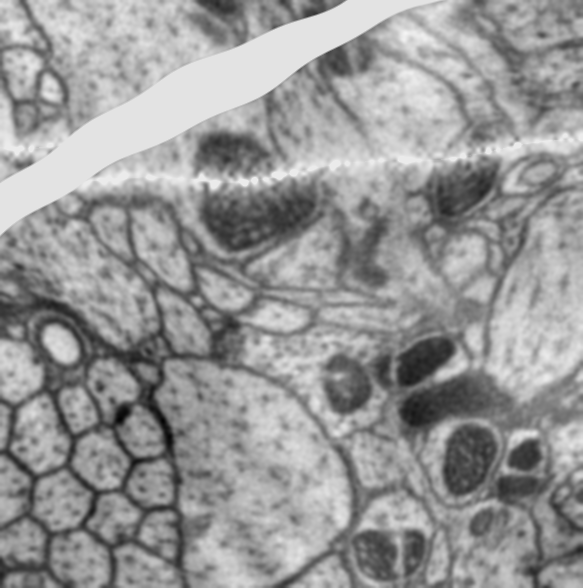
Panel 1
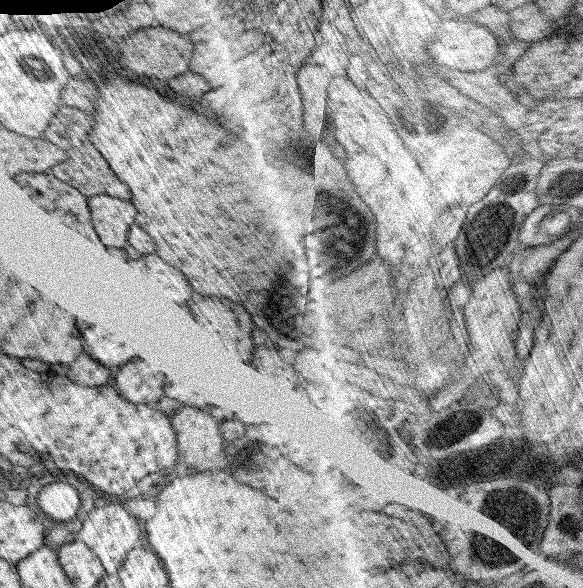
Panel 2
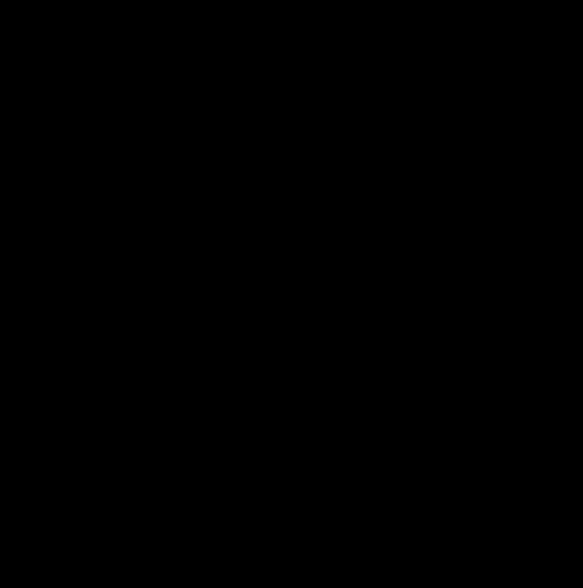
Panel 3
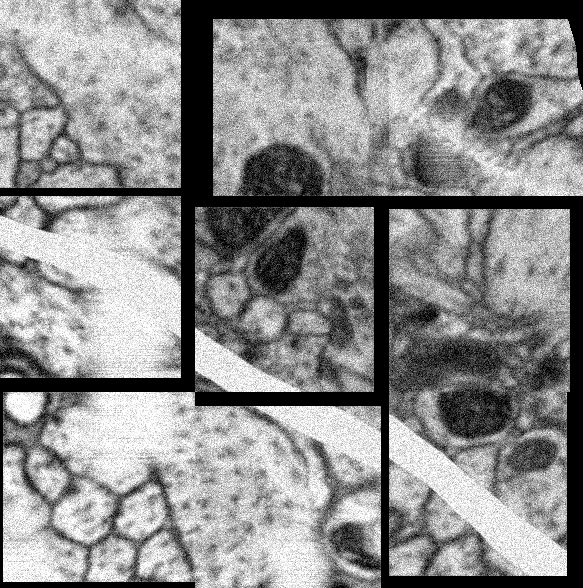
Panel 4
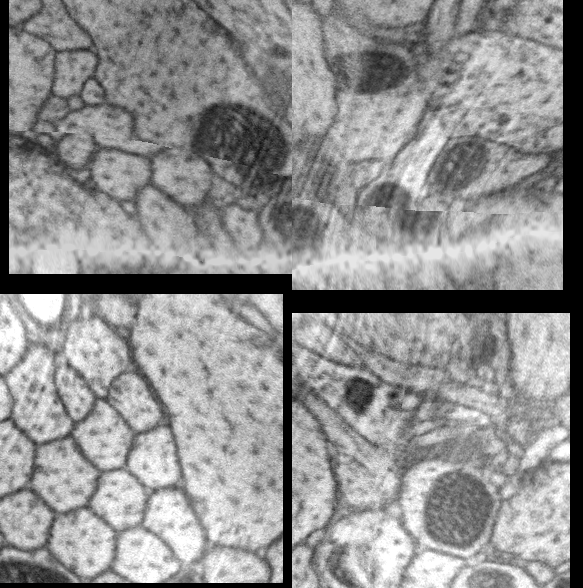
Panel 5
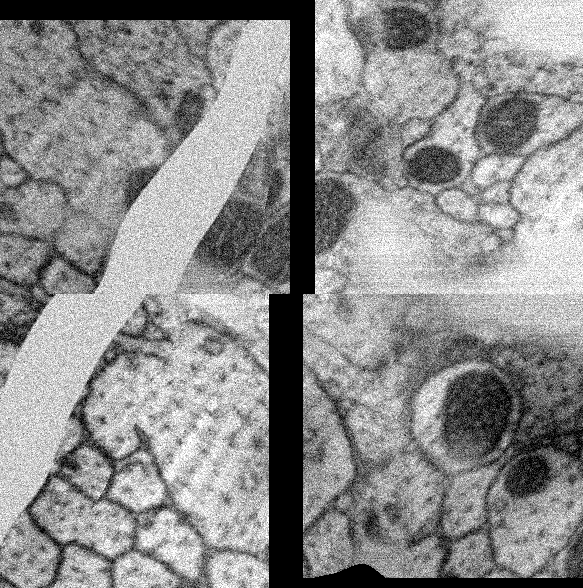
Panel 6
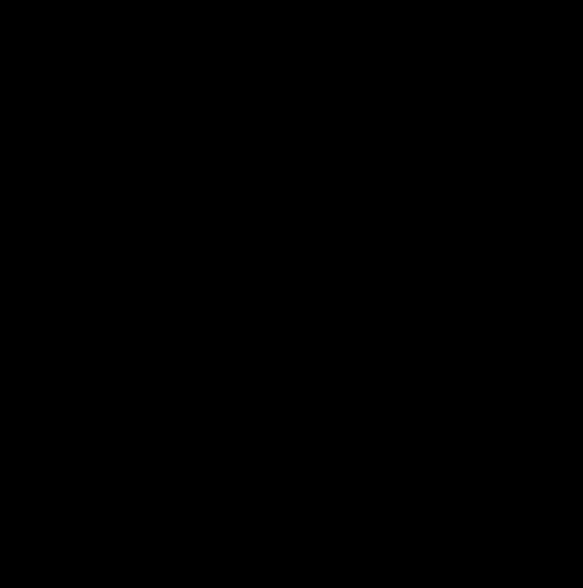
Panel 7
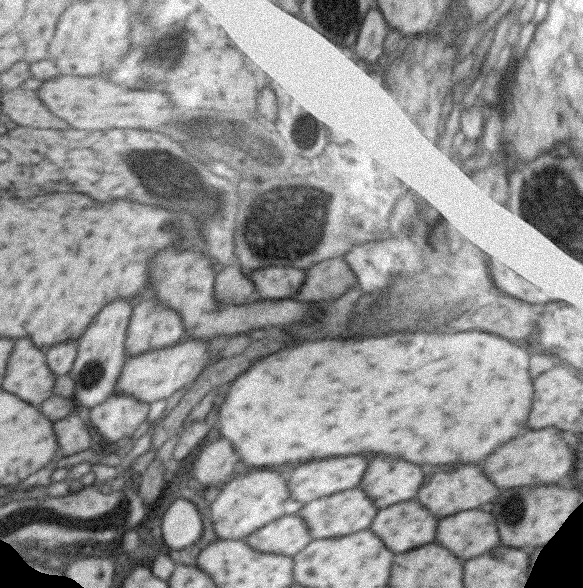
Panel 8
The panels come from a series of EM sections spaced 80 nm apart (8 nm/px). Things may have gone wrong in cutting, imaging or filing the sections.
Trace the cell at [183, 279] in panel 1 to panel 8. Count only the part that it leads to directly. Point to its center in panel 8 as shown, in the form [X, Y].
[147, 327]

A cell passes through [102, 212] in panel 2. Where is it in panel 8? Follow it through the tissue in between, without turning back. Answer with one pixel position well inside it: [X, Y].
[27, 377]

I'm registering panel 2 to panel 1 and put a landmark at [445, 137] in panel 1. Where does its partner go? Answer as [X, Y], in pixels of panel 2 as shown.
[491, 183]

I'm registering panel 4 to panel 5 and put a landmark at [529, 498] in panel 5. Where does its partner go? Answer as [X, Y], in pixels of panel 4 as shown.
[548, 391]

